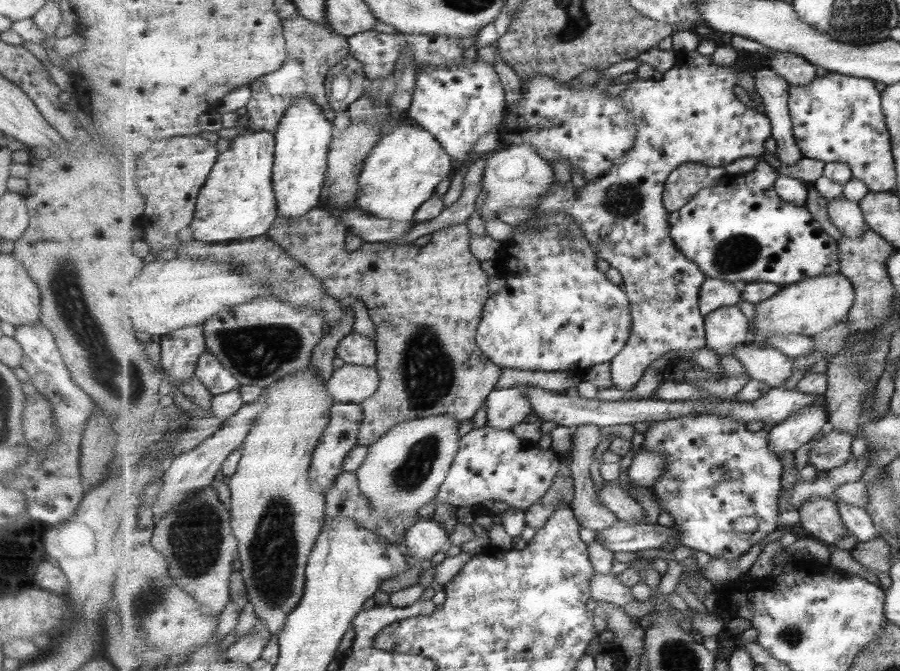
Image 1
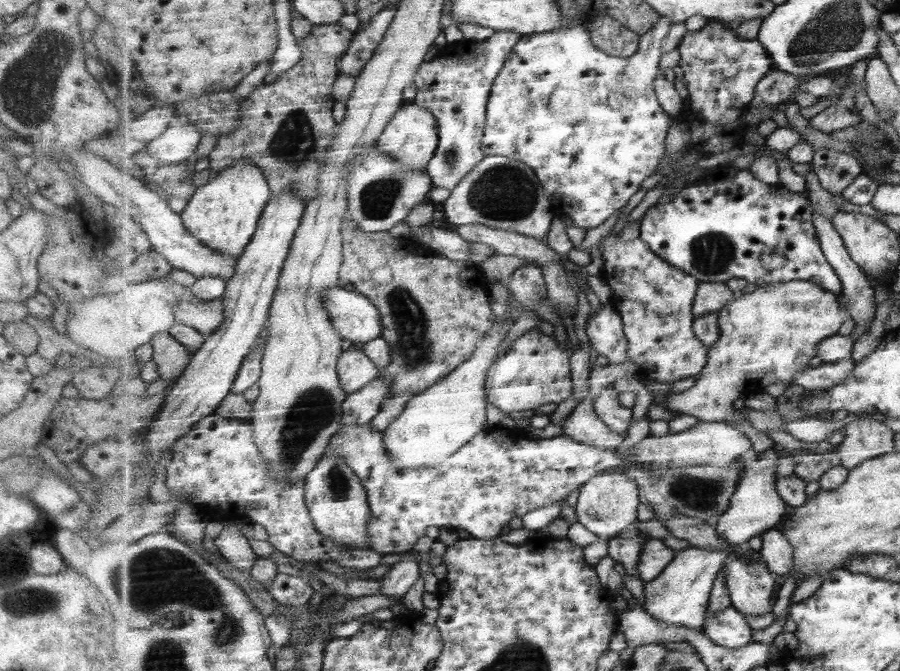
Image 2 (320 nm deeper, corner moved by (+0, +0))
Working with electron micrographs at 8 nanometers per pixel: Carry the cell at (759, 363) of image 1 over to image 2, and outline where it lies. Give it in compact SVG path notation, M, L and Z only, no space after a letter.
M853 358L841 360L837 363L823 363L817 368L807 368L807 371L797 375L793 381L795 386L803 386L805 390L827 390L845 383L851 377L856 363Z

